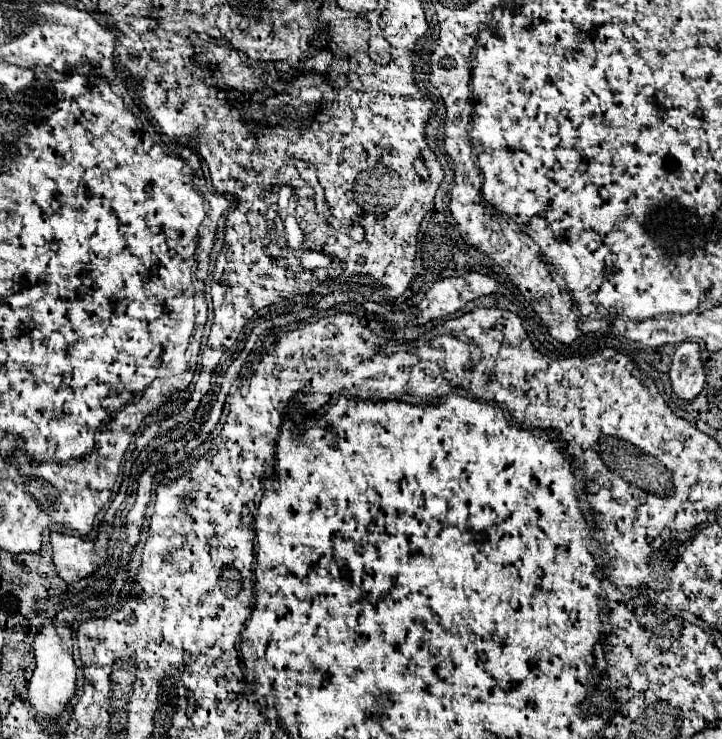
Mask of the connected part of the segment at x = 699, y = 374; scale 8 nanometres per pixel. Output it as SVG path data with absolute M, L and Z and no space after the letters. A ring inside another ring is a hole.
M686 341L676 349L670 367L670 381L672 391L680 399L694 399L704 389L706 373L698 343Z

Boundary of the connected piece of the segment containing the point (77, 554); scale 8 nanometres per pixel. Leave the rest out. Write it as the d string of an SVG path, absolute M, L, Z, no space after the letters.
M50 531L52 561L56 567L56 573L66 583L72 583L72 581L78 581L78 579L90 575L104 563L108 541L109 537L106 539L106 535L104 535L104 539L101 535L96 544L90 539Z

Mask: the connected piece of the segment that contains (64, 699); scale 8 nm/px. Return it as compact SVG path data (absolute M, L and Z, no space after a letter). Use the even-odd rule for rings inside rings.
M77 607L67 608L52 621L46 621L40 631L34 637L34 657L36 657L36 669L32 673L30 679L30 691L28 691L28 699L34 705L34 709L38 713L42 713L44 717L52 719L58 717L64 709L64 705L70 701L70 697L74 695L74 683L76 683L76 665L72 657L73 647L73 621L75 621L78 613Z

